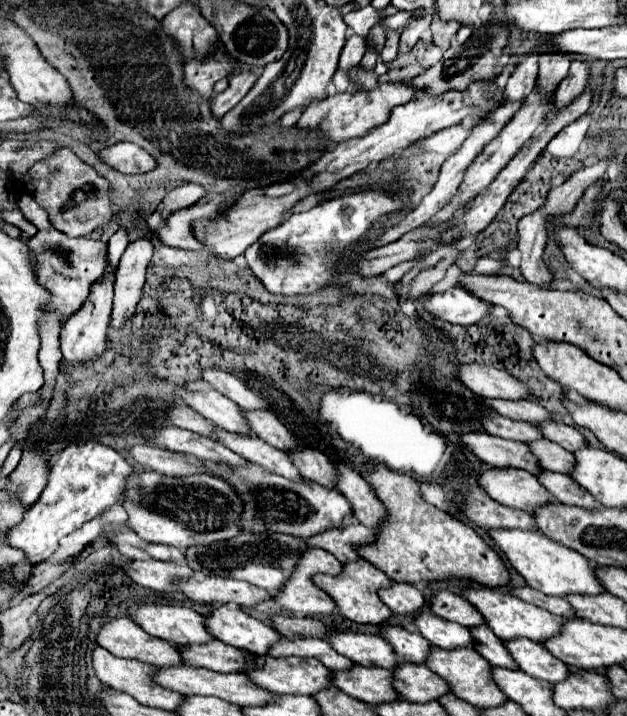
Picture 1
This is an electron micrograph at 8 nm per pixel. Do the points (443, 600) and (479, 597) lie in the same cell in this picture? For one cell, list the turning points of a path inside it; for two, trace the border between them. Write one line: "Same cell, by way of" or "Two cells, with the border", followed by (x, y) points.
Two cells, with the border (463, 595), (463, 598), (466, 598), (481, 613), (481, 616), (483, 616), (485, 624)

